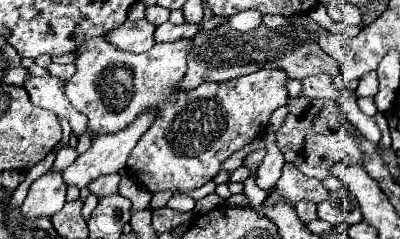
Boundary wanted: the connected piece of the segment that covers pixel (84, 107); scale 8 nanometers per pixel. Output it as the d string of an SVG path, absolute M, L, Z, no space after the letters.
M103 37L89 39L77 47L77 71L65 83L65 95L89 119L87 133L78 138L78 154L91 147L91 131L99 135L117 133L131 125L137 115L153 107L155 121L133 147L127 169L151 193L165 189L191 191L211 181L227 157L257 139L267 127L271 113L287 103L289 95L285 85L289 75L283 69L259 69L257 73L231 81L205 83L191 91L179 91L177 87L187 71L191 47L191 39L179 39L153 45L147 53L137 55L115 49Z

